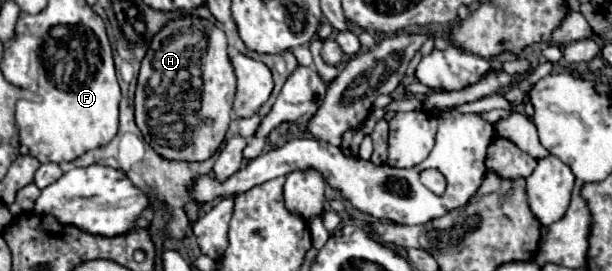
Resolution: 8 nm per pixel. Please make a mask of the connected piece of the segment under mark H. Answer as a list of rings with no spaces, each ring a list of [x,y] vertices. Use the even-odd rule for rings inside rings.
[[[196,16],[174,20],[152,38],[138,76],[134,116],[144,140],[162,158],[202,162],[222,146],[236,92],[236,76],[226,48],[224,32]],[[188,100],[198,106],[188,106]]]

